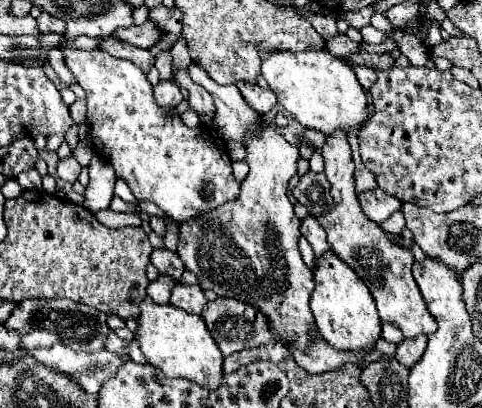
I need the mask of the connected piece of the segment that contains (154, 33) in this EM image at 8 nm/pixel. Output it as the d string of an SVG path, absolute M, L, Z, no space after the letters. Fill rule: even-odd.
M152 20L144 22L142 26L132 26L132 28L120 28L120 32L114 32L114 38L126 40L138 48L152 48L154 44L158 44L162 40L162 30L158 28L158 24L154 24Z

